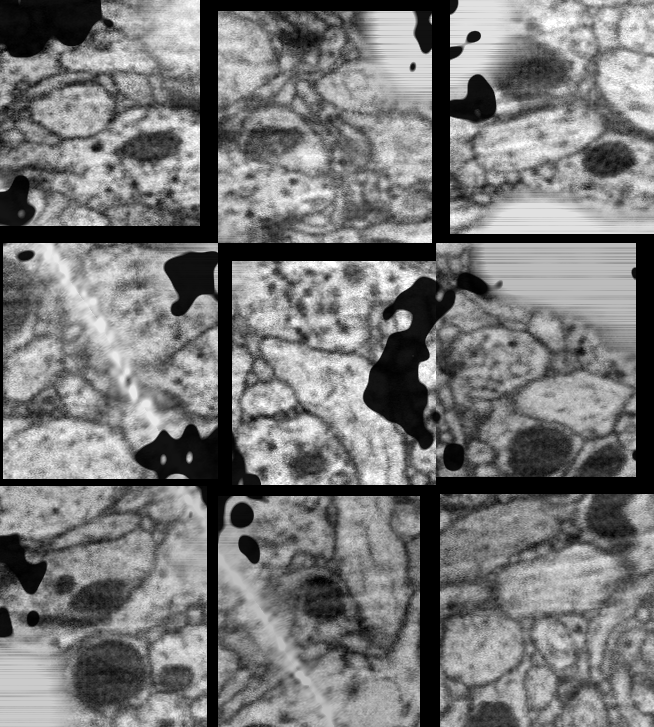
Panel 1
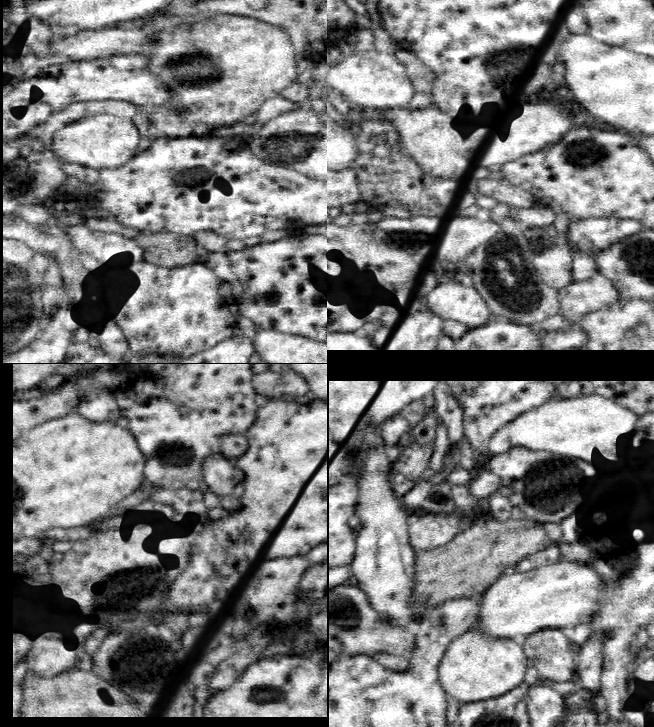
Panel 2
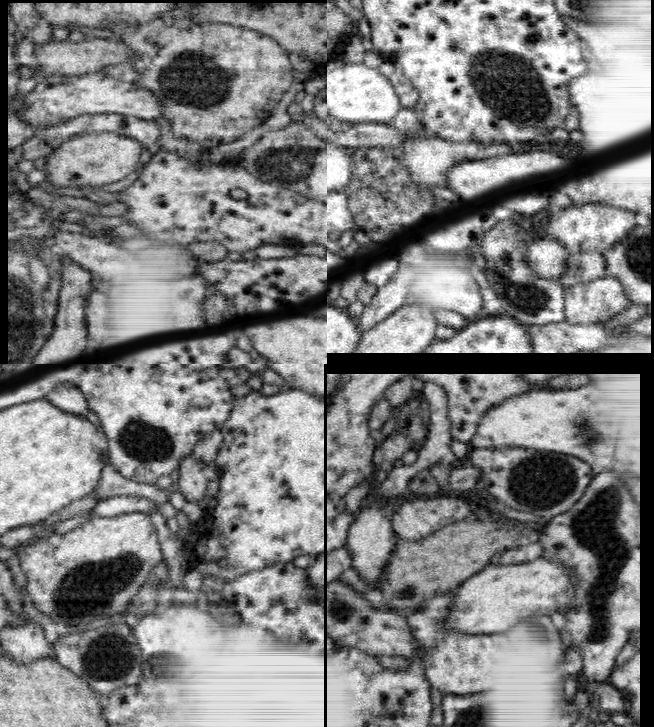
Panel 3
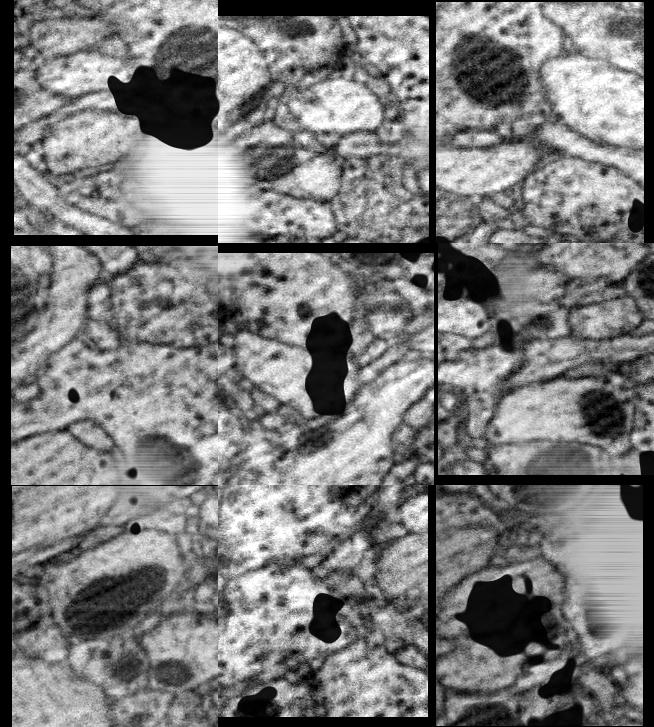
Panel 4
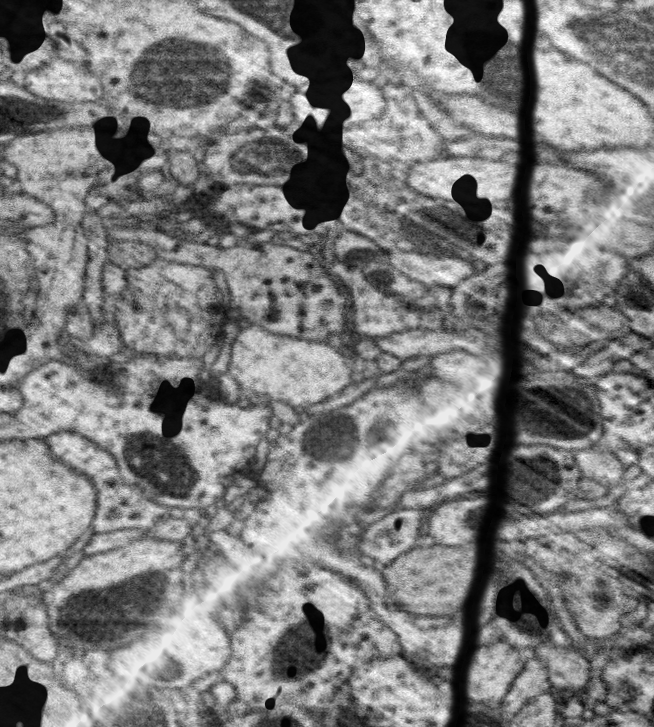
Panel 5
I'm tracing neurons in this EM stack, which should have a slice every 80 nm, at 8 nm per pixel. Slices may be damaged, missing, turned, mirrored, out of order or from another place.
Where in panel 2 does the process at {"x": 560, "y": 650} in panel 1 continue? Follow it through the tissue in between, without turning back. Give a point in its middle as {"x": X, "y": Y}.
{"x": 551, "y": 651}

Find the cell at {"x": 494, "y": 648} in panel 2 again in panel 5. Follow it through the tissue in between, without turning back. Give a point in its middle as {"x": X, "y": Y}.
{"x": 483, "y": 674}

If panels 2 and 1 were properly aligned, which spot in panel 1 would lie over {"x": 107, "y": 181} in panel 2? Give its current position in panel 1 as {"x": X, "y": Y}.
{"x": 74, "y": 152}

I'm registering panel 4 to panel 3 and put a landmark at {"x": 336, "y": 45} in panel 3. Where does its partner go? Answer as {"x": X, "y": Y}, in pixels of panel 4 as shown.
{"x": 327, "y": 57}

